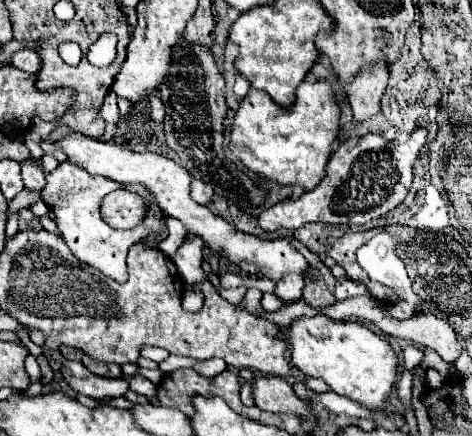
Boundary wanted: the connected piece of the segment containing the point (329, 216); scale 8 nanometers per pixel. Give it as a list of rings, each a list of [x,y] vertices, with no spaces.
[[[416,129],[410,139],[400,143],[394,151],[380,135],[374,133],[368,133],[358,139],[348,139],[332,155],[326,167],[326,177],[316,189],[306,191],[296,201],[286,199],[262,211],[258,215],[258,225],[264,231],[300,229],[302,225],[312,221],[324,221],[334,225],[364,225],[370,219],[386,215],[408,195],[408,187],[414,175],[412,165],[418,159],[420,149],[426,145],[426,135],[426,129]]]

